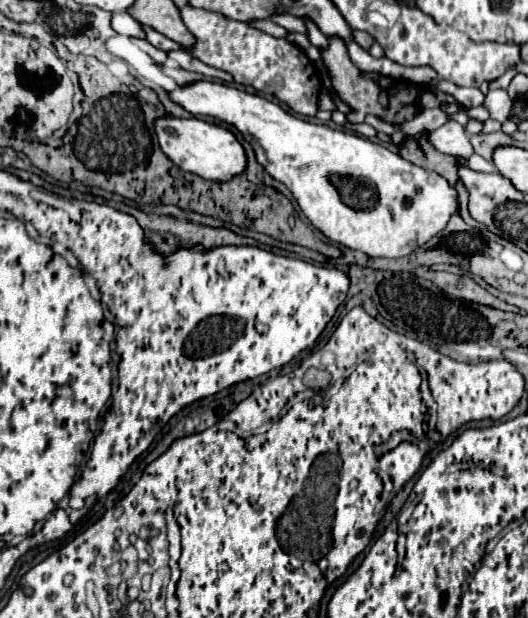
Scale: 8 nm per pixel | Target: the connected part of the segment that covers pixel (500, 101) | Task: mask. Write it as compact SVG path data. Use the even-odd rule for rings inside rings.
M496 88L496 90L490 90L486 94L484 106L490 110L490 118L504 122L510 116L512 100L510 100L510 96L508 96L508 92L504 88Z

